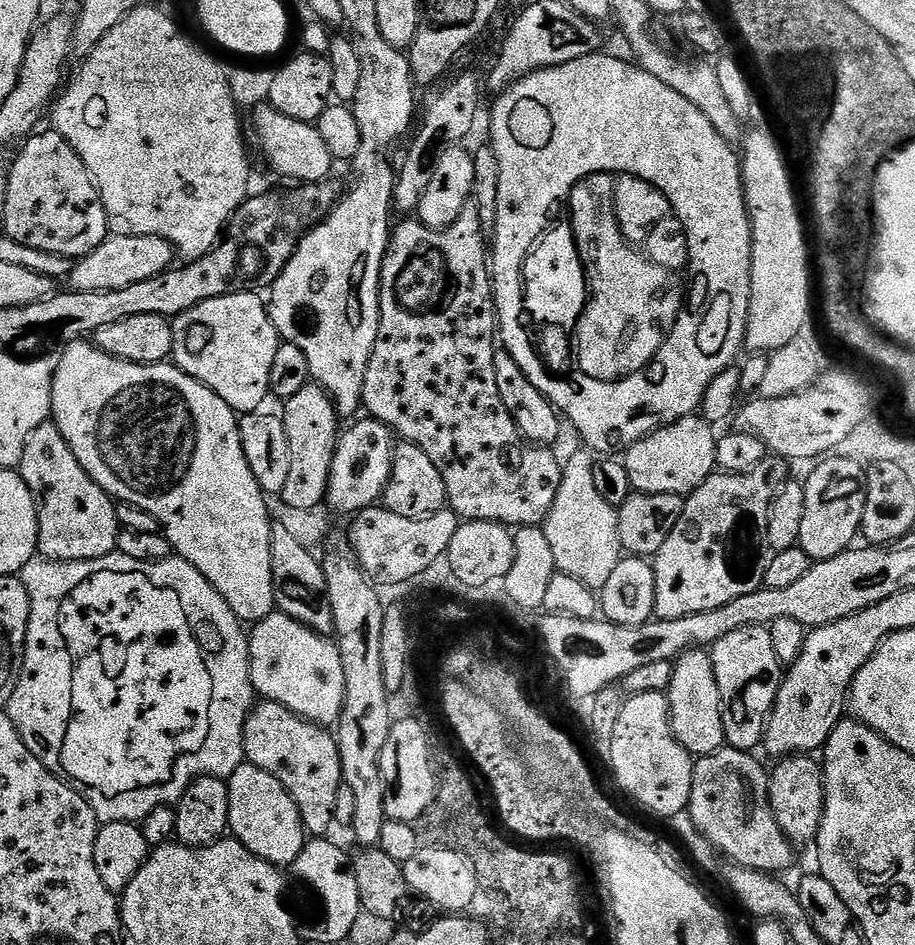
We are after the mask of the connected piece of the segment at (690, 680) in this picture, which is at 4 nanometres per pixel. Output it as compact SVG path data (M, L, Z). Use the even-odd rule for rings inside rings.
M689 650L676 657L666 695L672 719L672 732L693 758L714 754L719 748L725 747L718 678L714 678L712 657L707 651Z

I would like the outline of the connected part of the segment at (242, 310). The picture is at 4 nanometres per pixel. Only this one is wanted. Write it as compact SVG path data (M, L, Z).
M252 290L228 292L225 296L194 305L171 321L171 359L176 367L214 390L214 394L218 394L218 398L222 398L222 402L230 405L237 414L247 414L265 407L264 399L270 396L270 369L274 367L274 354L278 354L278 346L282 342L268 313L267 303L263 299L259 300L255 294Z

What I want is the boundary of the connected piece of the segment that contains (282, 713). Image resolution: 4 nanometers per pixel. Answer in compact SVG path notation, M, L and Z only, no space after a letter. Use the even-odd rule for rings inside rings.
M264 700L253 707L244 727L244 759L247 763L274 774L274 778L278 778L278 782L286 786L290 798L294 798L298 806L304 831L309 837L324 838L331 833L328 831L334 828L334 802L338 798L340 785L344 782L344 775L335 735L327 727L311 724L286 706Z

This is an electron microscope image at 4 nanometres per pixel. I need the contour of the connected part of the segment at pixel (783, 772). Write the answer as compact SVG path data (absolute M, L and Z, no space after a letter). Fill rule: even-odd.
M808 754L783 757L768 777L768 800L772 803L774 818L796 846L807 840L808 843L815 841L824 813L824 770L812 759Z

